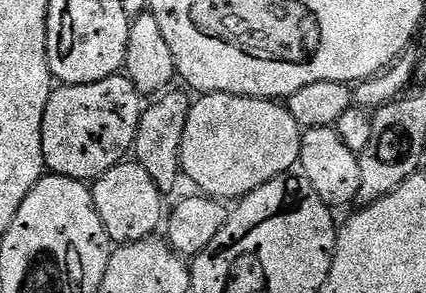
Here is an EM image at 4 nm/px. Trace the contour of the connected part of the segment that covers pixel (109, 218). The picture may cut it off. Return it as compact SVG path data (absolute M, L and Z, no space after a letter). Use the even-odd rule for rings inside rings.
M122 160L113 166L103 176L92 183L93 206L103 220L103 228L107 228L109 239L114 244L138 242L144 238L152 238L158 233L157 225L162 225L161 198L163 191L151 180L143 167L135 160Z

